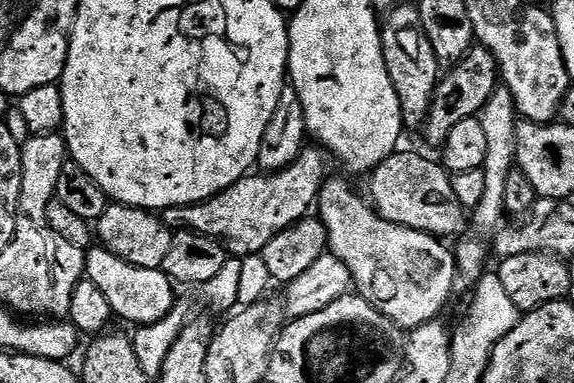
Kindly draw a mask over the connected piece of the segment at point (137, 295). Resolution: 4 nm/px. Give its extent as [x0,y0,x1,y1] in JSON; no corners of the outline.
[85,245,176,327]

